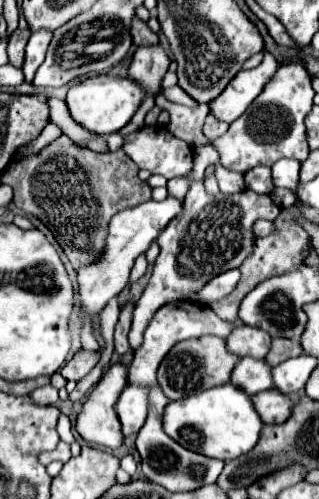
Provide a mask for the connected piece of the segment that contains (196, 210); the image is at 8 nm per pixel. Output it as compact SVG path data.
M194 182L188 190L188 198L184 200L184 212L174 218L158 236L162 248L160 256L154 262L150 282L134 308L134 320L128 334L130 348L140 348L142 334L158 308L168 302L188 298L218 274L238 268L244 258L252 252L252 224L260 218L274 220L278 214L280 208L270 200L270 196L260 196L252 190L244 190L240 194L210 196L204 190L202 182Z

